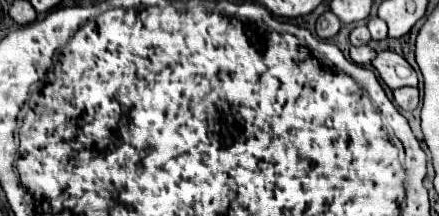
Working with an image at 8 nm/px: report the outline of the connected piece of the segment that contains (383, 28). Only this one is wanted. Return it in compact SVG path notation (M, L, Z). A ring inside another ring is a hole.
M371 18L371 20L367 22L367 28L369 28L373 40L383 40L383 38L387 38L387 24L385 24L385 20L381 20L381 18Z

